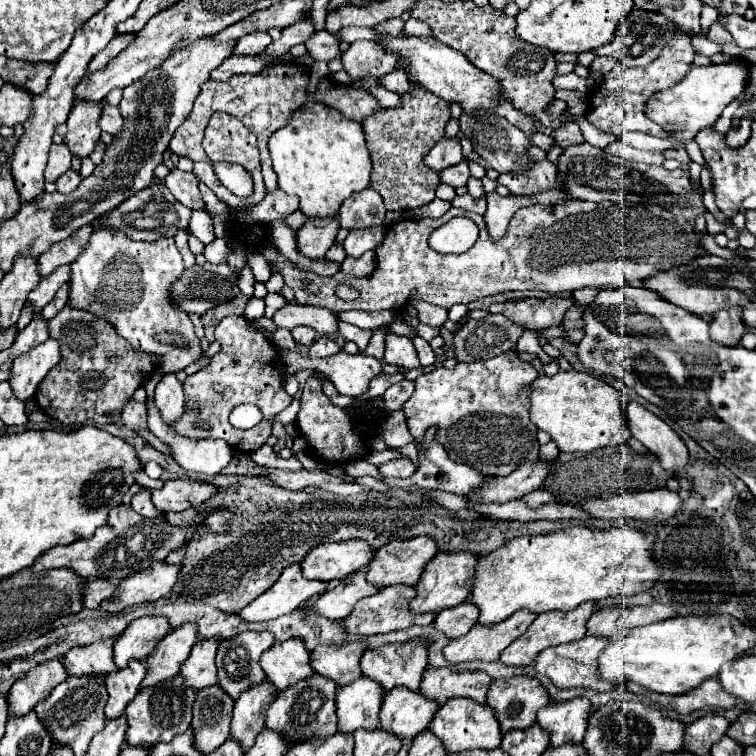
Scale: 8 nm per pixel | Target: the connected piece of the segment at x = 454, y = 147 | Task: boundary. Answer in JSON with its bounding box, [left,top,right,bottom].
[425,139,463,171]

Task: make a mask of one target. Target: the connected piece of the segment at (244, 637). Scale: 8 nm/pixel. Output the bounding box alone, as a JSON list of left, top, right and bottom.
[217,631,275,699]

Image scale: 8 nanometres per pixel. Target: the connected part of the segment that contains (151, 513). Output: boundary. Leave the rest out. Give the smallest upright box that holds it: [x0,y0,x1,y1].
[131,489,165,521]

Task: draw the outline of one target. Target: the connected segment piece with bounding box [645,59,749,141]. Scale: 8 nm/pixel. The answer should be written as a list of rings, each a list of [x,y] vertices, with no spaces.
[[[741,59],[733,63],[723,63],[723,65],[693,67],[677,85],[653,93],[645,105],[645,115],[653,123],[663,125],[667,131],[679,135],[681,141],[689,141],[701,129],[715,125],[723,109],[743,93],[747,85],[747,71],[749,67]]]

